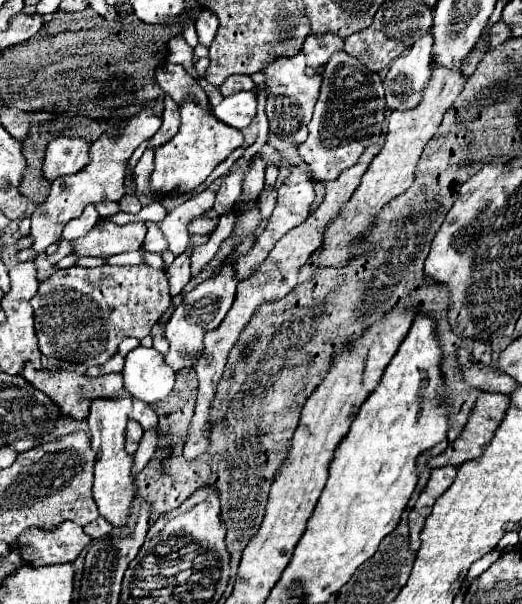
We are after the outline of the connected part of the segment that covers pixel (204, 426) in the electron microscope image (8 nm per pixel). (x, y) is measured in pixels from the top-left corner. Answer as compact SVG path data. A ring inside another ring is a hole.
M379 138L379 142L375 146L371 146L371 150L367 150L367 154L363 154L363 158L359 160L359 166L353 166L351 170L345 170L345 174L343 174L343 178L339 178L339 182L327 182L325 184L327 196L319 204L319 208L315 212L311 212L311 218L307 218L307 222L303 222L301 226L293 228L291 232L287 232L275 244L271 254L265 258L265 264L261 264L259 270L251 278L247 278L247 280L237 284L237 296L235 296L235 302L233 302L229 314L221 322L219 330L211 330L211 334L207 334L207 338L205 338L205 348L207 348L207 354L211 354L211 362L199 362L199 366L195 368L197 378L199 378L199 394L197 394L197 402L195 402L195 416L193 416L193 420L189 424L189 430L187 430L187 436L185 436L185 446L183 446L185 458L193 460L193 458L197 458L199 454L203 454L209 448L209 430L211 430L211 424L213 424L211 416L209 416L209 408L213 404L213 398L215 398L219 380L223 376L229 352L235 346L235 342L239 340L239 334L245 330L245 326L255 316L255 312L259 310L261 304L277 302L277 300L285 298L297 286L299 268L309 260L309 256L315 250L319 250L319 242L323 240L325 228L329 226L329 222L333 222L339 216L341 208L349 202L349 198L353 196L353 192L357 190L357 186L361 182L361 176L365 174L367 166L375 158L375 154L381 150L381 146L383 146L383 138Z

